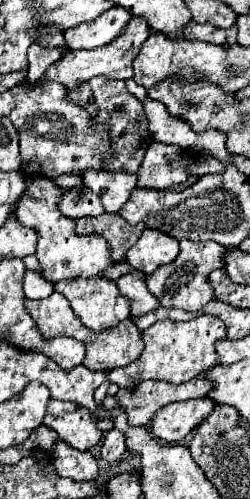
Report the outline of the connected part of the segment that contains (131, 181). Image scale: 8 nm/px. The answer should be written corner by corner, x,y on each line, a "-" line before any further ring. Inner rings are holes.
89,169
81,177
83,177
83,185
91,187
91,191
95,191
101,197
107,213
119,213
119,209
131,197
131,191
137,187
137,177
127,173

